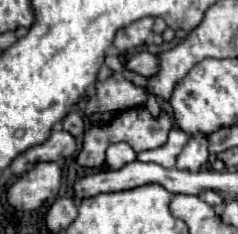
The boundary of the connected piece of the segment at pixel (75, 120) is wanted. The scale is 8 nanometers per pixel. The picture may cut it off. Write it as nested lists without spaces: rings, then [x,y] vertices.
[[[69,111],[67,117],[61,121],[61,127],[71,133],[73,137],[81,137],[85,133],[85,123],[83,123],[83,117],[77,113],[77,111]]]

